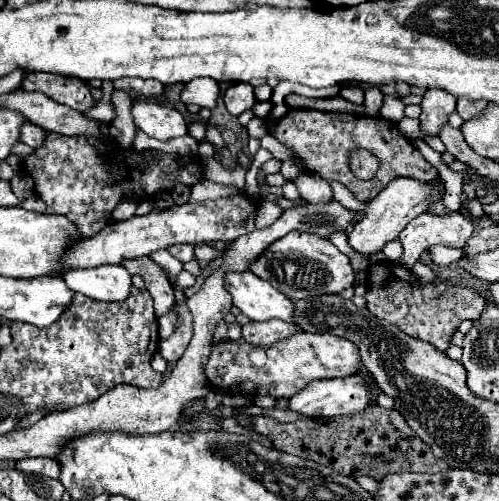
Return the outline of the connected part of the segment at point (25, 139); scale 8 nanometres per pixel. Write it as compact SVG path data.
M25 122L21 126L21 142L31 146L31 148L39 148L41 144L45 144L45 132L39 126L33 126L33 124Z

